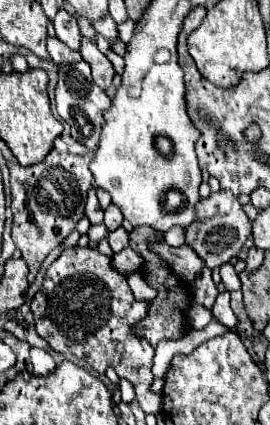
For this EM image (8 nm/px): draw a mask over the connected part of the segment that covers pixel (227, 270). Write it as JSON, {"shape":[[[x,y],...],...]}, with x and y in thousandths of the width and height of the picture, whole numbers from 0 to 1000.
{"shape":[[[833,619],[833,624],[819,628],[819,661],[826,661],[826,671],[833,671],[848,685],[885,685],[885,680],[893,680],[885,647],[878,647],[878,638],[863,633],[856,619]]]}

